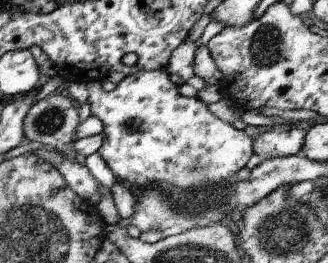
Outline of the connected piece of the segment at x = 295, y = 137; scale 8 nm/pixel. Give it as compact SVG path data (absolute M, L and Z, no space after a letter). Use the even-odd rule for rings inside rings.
M287 129L286 131L271 131L258 134L252 142L252 154L257 154L262 160L271 157L282 157L297 154L302 147L306 131Z

